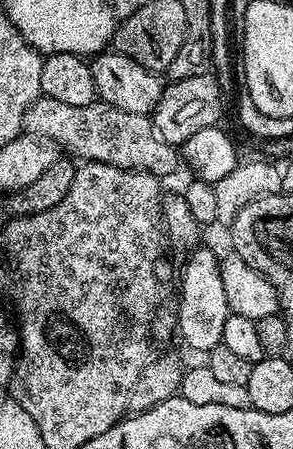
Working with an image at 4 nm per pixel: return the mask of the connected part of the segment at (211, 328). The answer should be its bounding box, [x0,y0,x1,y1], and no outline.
[177,248,228,353]

